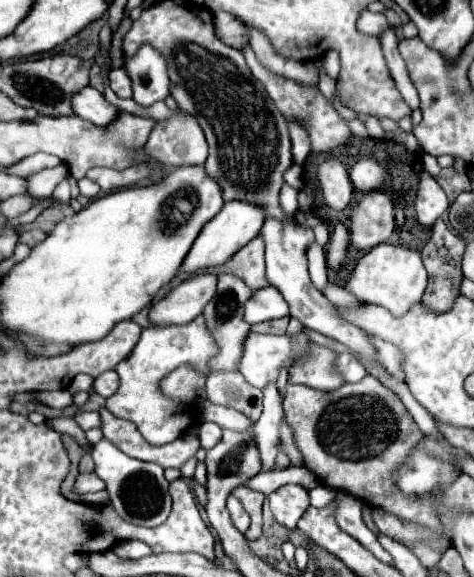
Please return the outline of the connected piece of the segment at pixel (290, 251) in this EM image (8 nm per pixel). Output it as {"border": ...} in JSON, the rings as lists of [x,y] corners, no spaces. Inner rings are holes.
{"border":[[[266,219],[260,237],[266,243],[266,277],[270,279],[270,285],[274,285],[282,297],[286,299],[290,307],[290,317],[296,317],[304,327],[310,327],[326,337],[332,337],[344,345],[348,345],[354,353],[358,353],[364,361],[376,367],[384,367],[378,359],[378,351],[372,345],[372,341],[366,337],[366,333],[352,323],[346,323],[332,303],[312,285],[308,277],[308,261],[306,261],[306,247],[314,241],[314,233],[310,227],[300,227],[296,223],[278,223],[276,219]]]}

